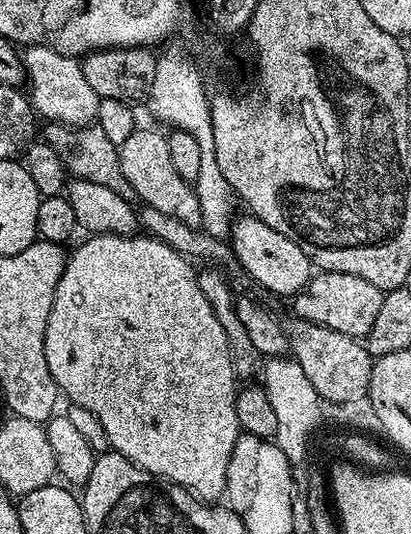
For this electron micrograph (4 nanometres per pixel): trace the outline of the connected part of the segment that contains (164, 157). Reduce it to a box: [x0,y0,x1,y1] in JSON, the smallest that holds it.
[118,127,200,227]

